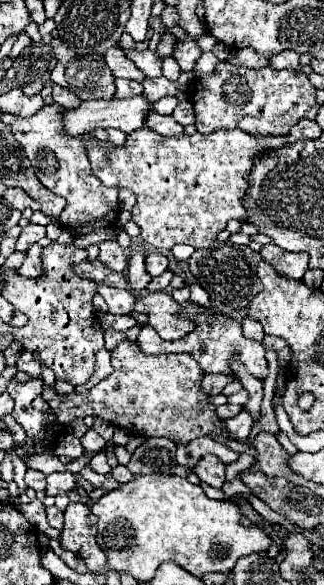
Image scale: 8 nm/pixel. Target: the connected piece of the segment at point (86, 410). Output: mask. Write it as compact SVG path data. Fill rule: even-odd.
M127 340L119 343L111 352L111 364L115 372L101 380L97 386L77 394L71 392L67 396L55 396L49 406L57 416L59 424L69 424L71 420L97 416L107 420L119 428L133 430L133 434L153 438L165 436L173 442L191 442L193 438L207 434L221 434L229 438L219 428L219 418L213 414L215 406L209 404L205 394L201 392L203 370L189 354L173 354L169 360L165 354L147 356L139 352L135 342Z

